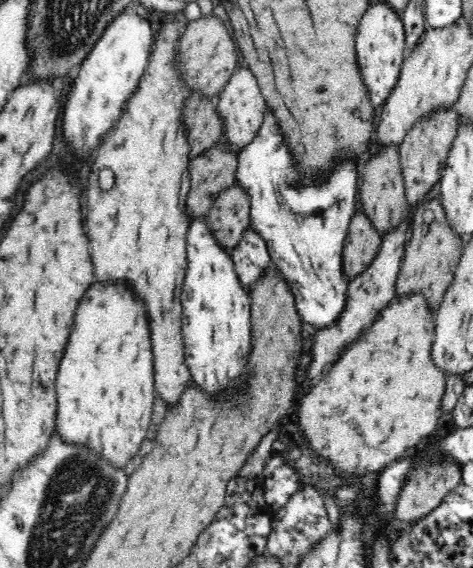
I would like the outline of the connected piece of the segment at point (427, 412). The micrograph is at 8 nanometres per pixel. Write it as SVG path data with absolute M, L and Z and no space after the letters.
M410 292L409 294L402 294L402 296L396 296L386 308L382 308L378 312L378 316L374 318L372 326L368 326L364 330L364 334L340 354L339 359L326 371L328 372L326 378L318 386L314 386L314 390L310 390L300 401L299 424L303 430L303 436L308 440L308 444L314 448L314 452L318 452L320 456L324 456L324 458L330 460L332 466L336 468L335 473L338 476L354 480L354 478L362 478L368 472L376 472L376 470L380 470L383 466L392 464L395 460L407 456L413 451L415 444L418 444L422 438L430 436L436 430L436 426L439 425L438 418L440 418L443 412L442 399L446 390L447 374L434 364L431 355L435 333L435 314L436 311L429 307L427 298L421 292Z

